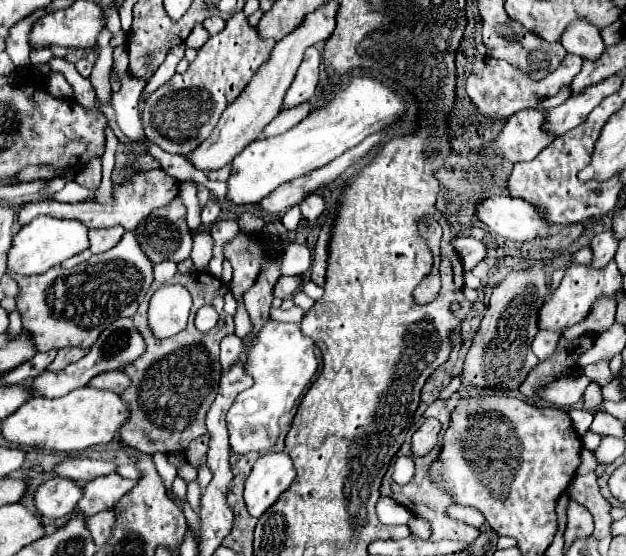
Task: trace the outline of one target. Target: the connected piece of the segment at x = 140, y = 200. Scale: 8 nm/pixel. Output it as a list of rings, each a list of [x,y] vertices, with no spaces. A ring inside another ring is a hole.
[[[153,169],[142,172],[142,174],[134,174],[128,180],[124,180],[122,184],[114,184],[112,186],[112,198],[114,198],[112,204],[100,204],[98,200],[84,200],[84,202],[76,202],[76,204],[62,204],[56,200],[28,202],[22,206],[18,218],[20,218],[20,224],[28,224],[32,218],[48,214],[54,218],[80,220],[88,228],[110,228],[110,226],[120,224],[126,230],[134,230],[142,218],[146,218],[154,208],[162,208],[162,206],[170,204],[170,200],[174,200],[174,196],[178,196],[178,180],[168,176],[162,169]]]

